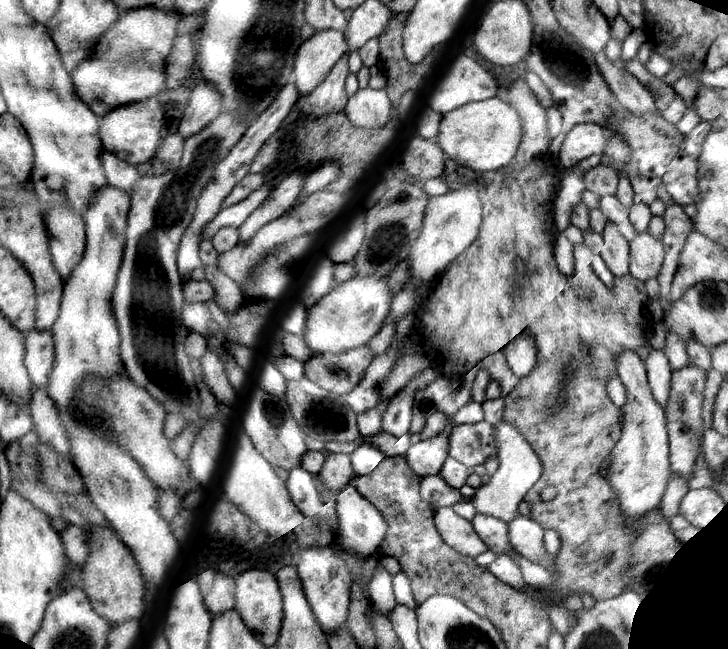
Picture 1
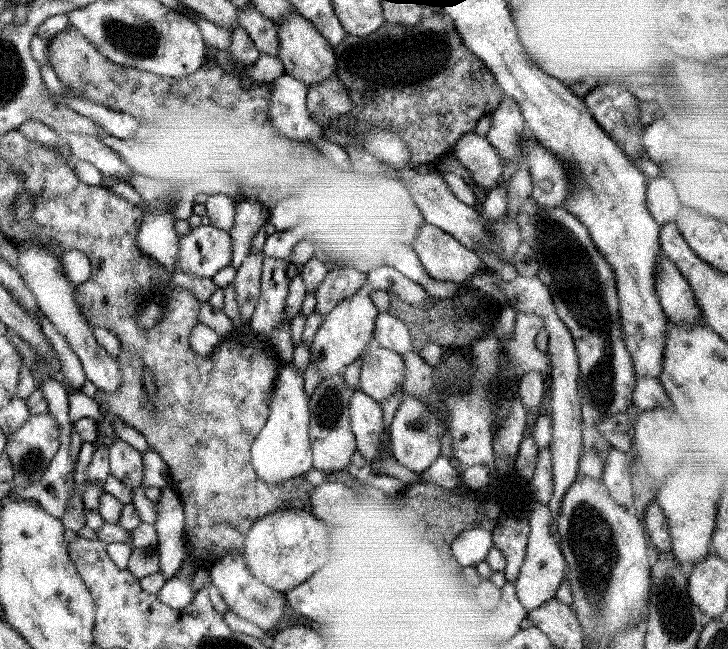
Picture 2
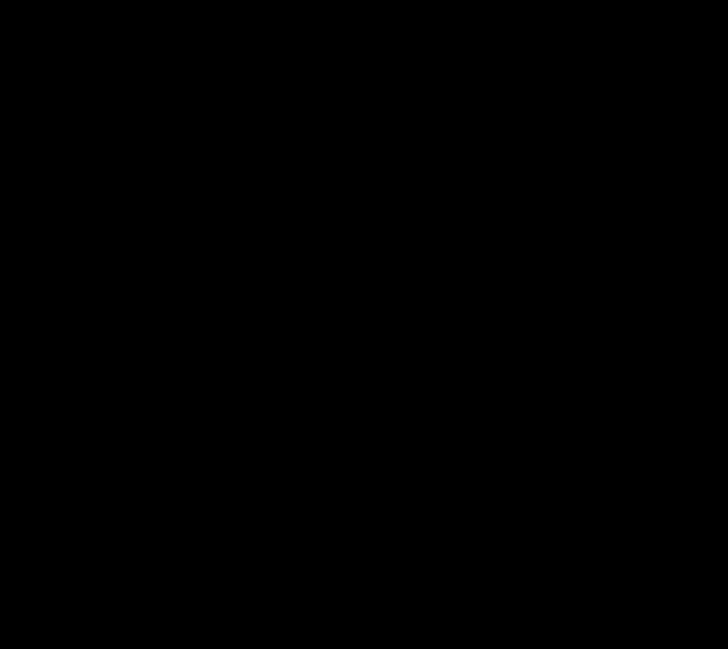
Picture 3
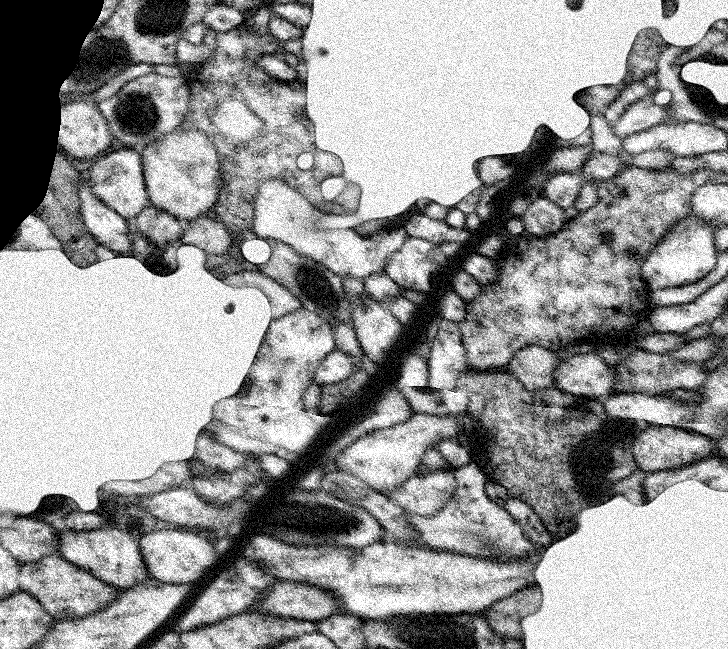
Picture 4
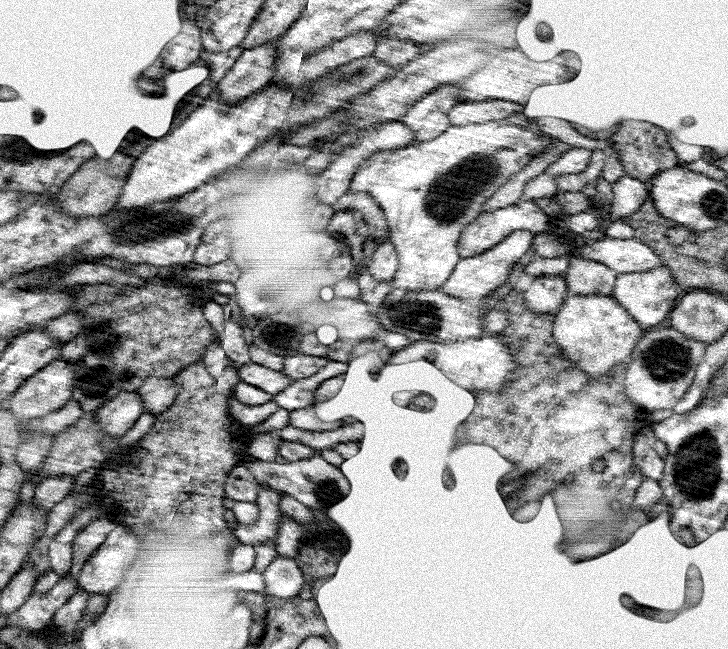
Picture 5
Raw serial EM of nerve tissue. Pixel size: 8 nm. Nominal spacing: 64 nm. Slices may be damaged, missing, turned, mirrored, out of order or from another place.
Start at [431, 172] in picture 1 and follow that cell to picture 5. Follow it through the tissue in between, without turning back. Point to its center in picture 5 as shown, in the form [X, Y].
[547, 295]

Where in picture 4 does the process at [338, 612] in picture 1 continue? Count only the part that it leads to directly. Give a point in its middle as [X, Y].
[586, 376]

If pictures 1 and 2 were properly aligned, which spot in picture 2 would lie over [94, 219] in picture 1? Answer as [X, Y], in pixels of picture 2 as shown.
[665, 338]

